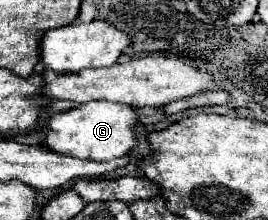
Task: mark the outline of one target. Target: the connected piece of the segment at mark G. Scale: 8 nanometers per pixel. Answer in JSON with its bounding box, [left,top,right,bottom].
[43,102,137,162]

